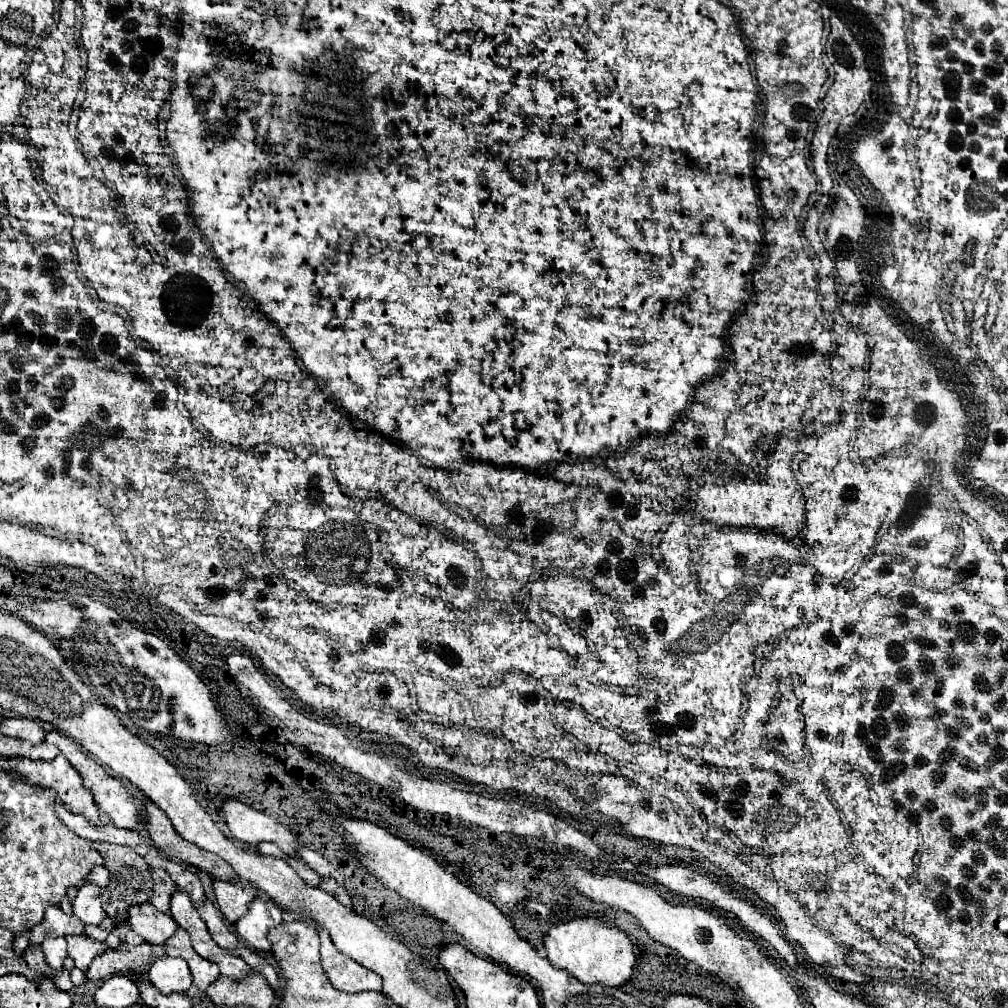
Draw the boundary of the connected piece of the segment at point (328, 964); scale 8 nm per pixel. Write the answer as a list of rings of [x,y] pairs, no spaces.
[[[319,929],[319,937],[321,937],[321,967],[335,989],[345,993],[381,991],[381,977],[361,967],[351,957],[339,953],[327,929]]]

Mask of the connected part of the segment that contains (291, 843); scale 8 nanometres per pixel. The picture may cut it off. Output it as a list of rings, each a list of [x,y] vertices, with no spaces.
[[[235,799],[223,805],[223,813],[225,813],[225,823],[231,829],[231,837],[237,839],[239,843],[257,847],[263,841],[273,841],[275,845],[279,845],[283,853],[297,855],[299,849],[297,837],[287,827],[273,821],[265,813],[251,809],[249,805]]]

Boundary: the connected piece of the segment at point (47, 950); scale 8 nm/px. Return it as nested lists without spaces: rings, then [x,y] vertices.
[[[45,939],[43,941],[43,953],[47,965],[53,969],[55,975],[63,971],[63,961],[67,959],[67,943],[65,939]]]

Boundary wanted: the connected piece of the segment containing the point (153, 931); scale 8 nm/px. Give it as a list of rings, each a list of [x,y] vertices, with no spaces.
[[[151,903],[131,907],[127,923],[137,935],[141,935],[151,945],[163,945],[179,929],[179,925],[173,921],[171,915],[161,913]]]

